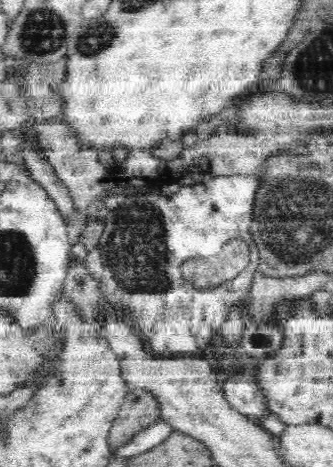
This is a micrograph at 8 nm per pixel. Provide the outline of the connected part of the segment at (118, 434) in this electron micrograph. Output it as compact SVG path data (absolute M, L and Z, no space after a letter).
M136 387L128 390L110 430L111 450L114 450L116 445L126 443L132 435L157 422L160 418L159 401L149 389Z

